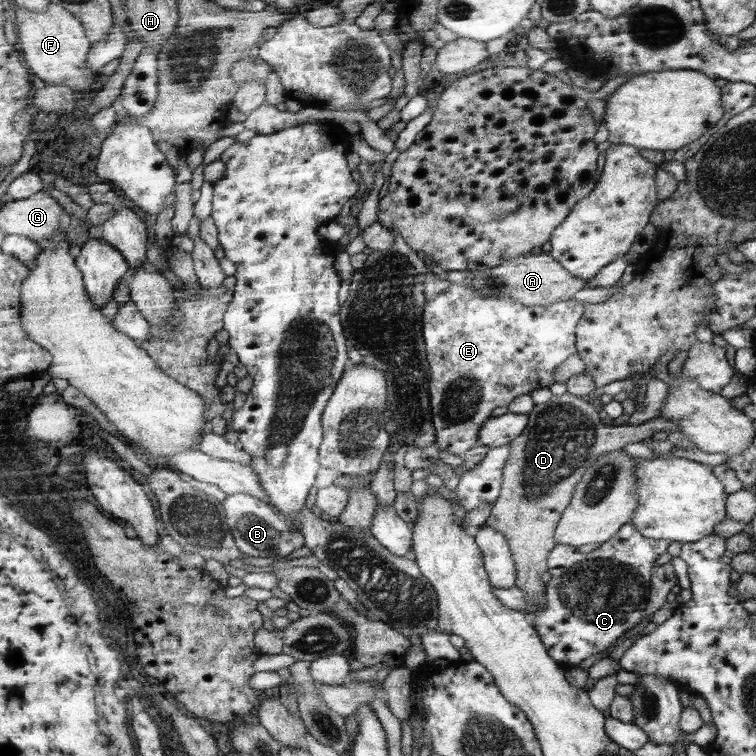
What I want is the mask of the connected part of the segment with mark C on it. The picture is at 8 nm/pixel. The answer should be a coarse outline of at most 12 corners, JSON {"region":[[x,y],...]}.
{"region":[[668,541],[557,544],[534,617],[562,666],[642,622]]}

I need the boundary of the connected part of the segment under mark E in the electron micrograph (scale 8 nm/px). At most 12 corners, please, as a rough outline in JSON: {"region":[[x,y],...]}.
{"region":[[451,283],[424,341],[439,450],[554,384],[586,305]]}

